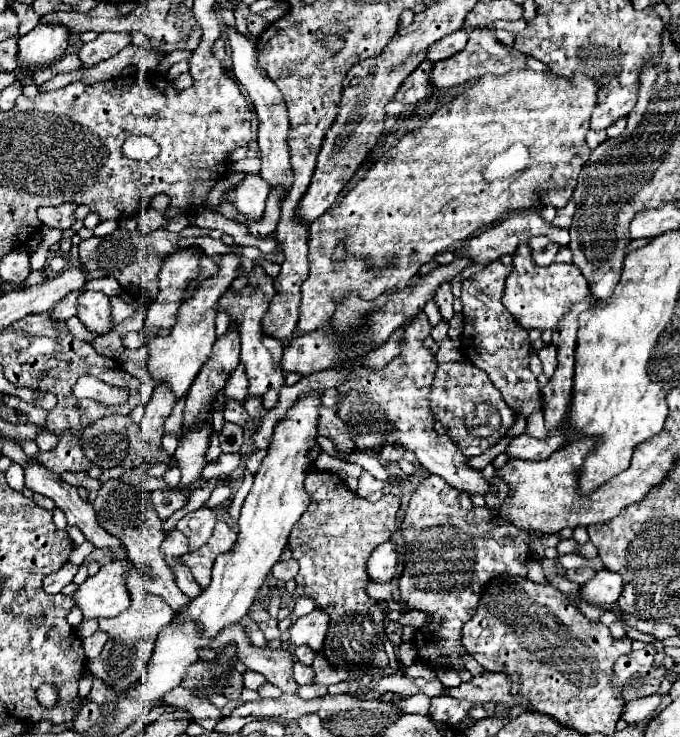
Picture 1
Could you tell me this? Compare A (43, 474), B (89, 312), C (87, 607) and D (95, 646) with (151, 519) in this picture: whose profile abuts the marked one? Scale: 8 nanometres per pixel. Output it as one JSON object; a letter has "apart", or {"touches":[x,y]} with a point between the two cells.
{"A":{"touches":[108,532]},"B":"apart","C":{"touches":[133,561]},"D":"apart"}

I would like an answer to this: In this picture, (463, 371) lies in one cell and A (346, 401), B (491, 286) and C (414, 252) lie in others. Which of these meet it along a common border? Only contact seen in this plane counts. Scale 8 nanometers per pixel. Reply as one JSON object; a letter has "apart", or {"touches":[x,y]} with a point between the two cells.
{"A":{"touches":[457,445]},"B":{"touches":[492,384]},"C":"apart"}

